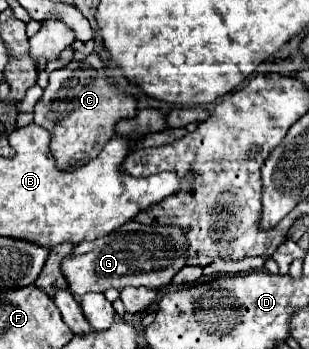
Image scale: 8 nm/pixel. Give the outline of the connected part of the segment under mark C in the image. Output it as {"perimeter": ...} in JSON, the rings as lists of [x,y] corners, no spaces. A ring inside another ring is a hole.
{"perimeter":[[[63,67],[57,71],[51,71],[49,75],[49,85],[43,93],[43,97],[35,105],[35,123],[49,129],[53,139],[51,139],[51,153],[57,159],[57,165],[61,169],[67,169],[75,161],[85,161],[87,157],[95,157],[103,145],[115,135],[115,125],[121,119],[131,119],[137,113],[137,99],[133,95],[121,93],[119,87],[115,87],[107,77],[91,77],[93,67]]]}

